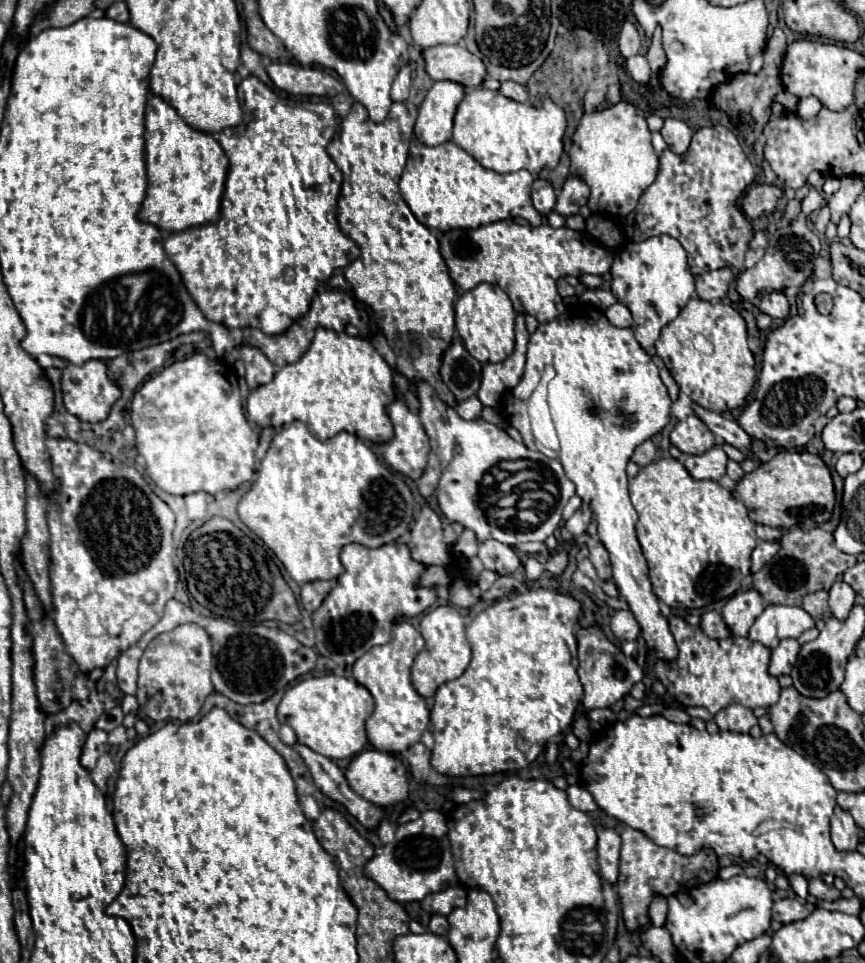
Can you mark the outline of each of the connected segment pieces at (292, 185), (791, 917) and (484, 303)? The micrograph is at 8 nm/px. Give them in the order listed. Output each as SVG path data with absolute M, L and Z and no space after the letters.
M246 77L238 85L238 99L244 111L242 125L214 135L230 161L220 219L168 235L164 251L180 271L188 293L208 321L222 323L228 329L256 327L262 333L286 333L310 309L316 287L330 279L336 269L358 259L360 253L358 245L340 231L336 221L342 171L326 153L326 145L336 133L336 115L326 101L300 102L297 107L286 107L256 77Z
M778 899L772 907L772 917L778 919L780 923L792 923L808 917L808 907L796 899Z
M482 283L470 291L466 291L456 307L456 331L464 339L468 353L480 363L498 363L510 357L514 351L514 317L516 311L508 299L508 295L490 283Z

